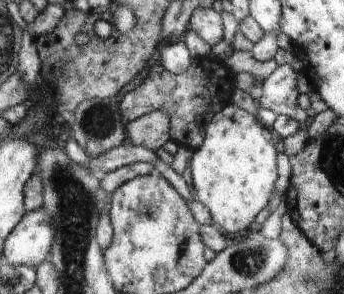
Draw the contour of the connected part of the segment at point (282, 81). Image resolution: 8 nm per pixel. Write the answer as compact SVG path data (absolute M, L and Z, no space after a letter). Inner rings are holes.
M279 65L267 79L263 80L262 95L259 104L275 114L284 114L295 119L304 128L310 120L311 112L303 111L297 105L297 75L291 65Z

